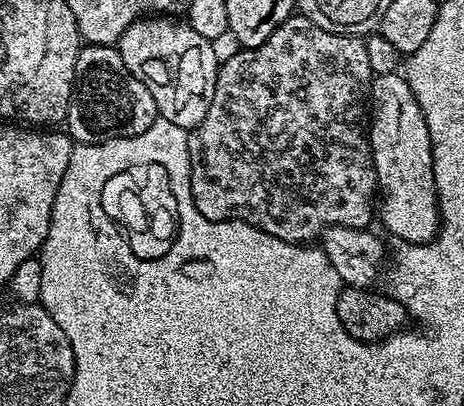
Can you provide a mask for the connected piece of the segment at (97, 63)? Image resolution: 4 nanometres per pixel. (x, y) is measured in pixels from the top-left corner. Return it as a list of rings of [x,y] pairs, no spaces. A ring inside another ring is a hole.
[[[86,43],[75,62],[67,132],[76,143],[98,144],[120,136],[143,134],[159,117],[151,90],[129,67],[122,49],[112,44]]]

